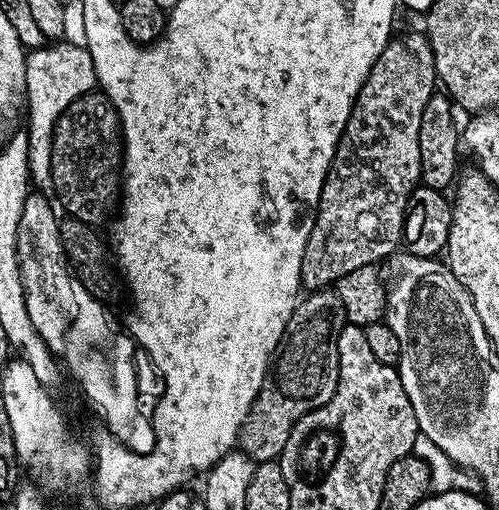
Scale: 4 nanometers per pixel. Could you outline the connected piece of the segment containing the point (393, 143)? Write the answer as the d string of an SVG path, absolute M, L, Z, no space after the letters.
M425 33L402 34L399 38L398 35L391 37L389 44L384 48L384 52L380 52L376 64L372 64L372 72L368 72L360 92L354 97L354 107L348 116L346 127L342 129L342 135L336 144L334 158L330 161L330 167L322 185L318 212L314 215L314 227L308 236L308 244L304 248L304 256L302 257L302 285L307 291L313 292L333 287L344 276L356 272L356 268L381 263L381 258L386 258L394 249L399 249L402 240L402 225L406 219L406 205L410 199L410 193L416 189L420 182L420 112L424 112L424 104L428 104L428 100L435 93L436 77L433 66L433 52Z

